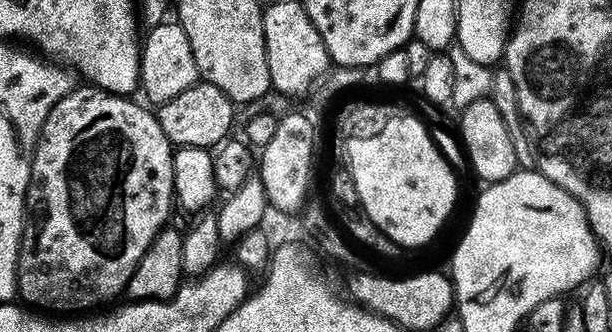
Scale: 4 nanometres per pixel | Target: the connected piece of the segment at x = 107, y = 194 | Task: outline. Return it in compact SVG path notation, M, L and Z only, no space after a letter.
M94 84L72 88L61 101L49 112L45 124L39 133L35 145L35 154L31 158L31 183L27 189L27 212L23 223L23 243L19 249L19 267L17 268L18 297L28 307L38 308L43 312L54 312L59 316L71 316L76 312L95 312L108 304L114 303L118 294L127 289L129 280L149 244L153 244L160 230L168 225L167 217L175 202L175 185L173 184L173 160L175 155L170 140L161 132L158 117L146 105L138 106L130 97L122 94L110 94L100 90Z

